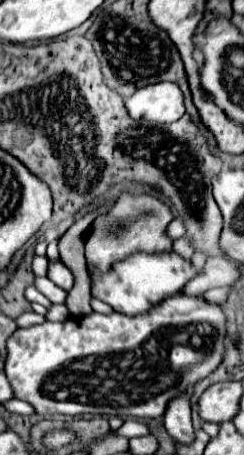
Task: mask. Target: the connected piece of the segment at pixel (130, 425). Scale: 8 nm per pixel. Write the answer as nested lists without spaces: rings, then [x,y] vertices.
[[[125,420],[121,428],[111,430],[111,432],[117,436],[125,436],[125,438],[137,438],[137,436],[147,436],[149,428],[147,428],[147,424],[143,424],[139,420]]]

